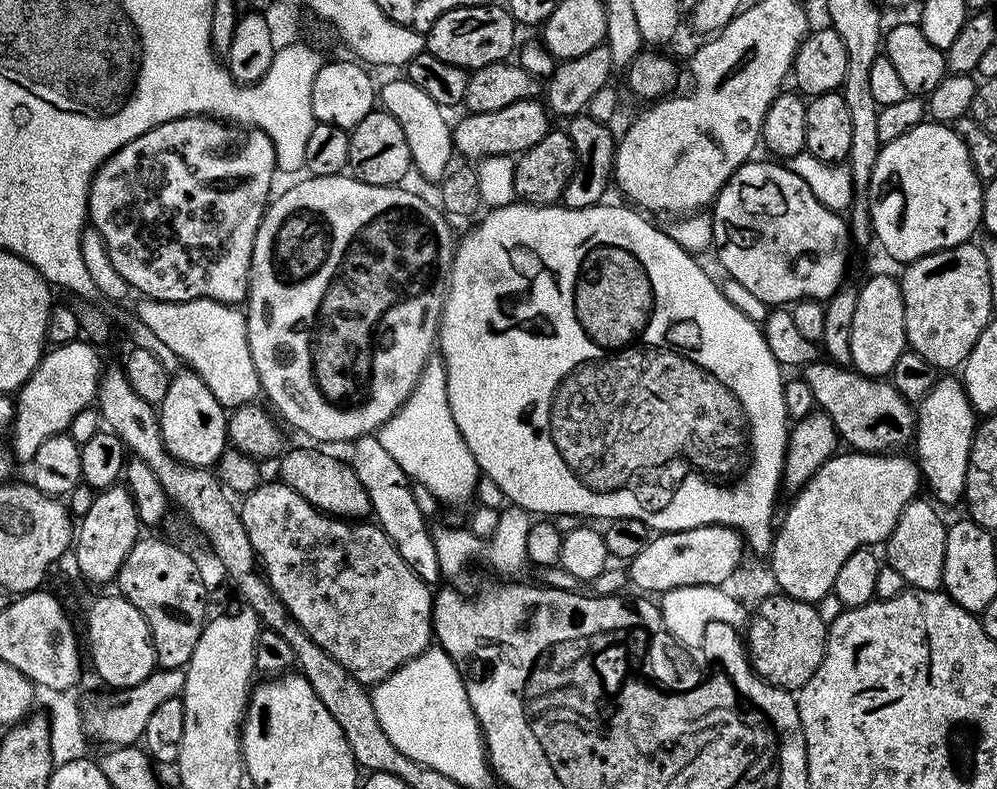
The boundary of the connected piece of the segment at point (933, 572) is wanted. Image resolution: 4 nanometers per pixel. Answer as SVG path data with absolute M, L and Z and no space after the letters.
M917 498L909 502L902 510L894 530L886 541L887 567L898 570L898 574L902 574L905 585L909 589L921 592L935 592L942 585L942 566L946 558L948 533L946 520L936 513L937 505L931 499L928 500Z

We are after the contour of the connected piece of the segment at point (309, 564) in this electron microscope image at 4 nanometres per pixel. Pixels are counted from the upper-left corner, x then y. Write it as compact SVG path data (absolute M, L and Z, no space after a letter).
M283 482L275 483L258 483L255 489L243 497L244 504L241 503L239 505L242 526L246 526L246 534L250 534L250 546L254 546L256 559L269 586L275 590L278 598L282 598L286 610L299 622L302 630L306 630L306 634L310 634L310 638L314 642L318 642L318 646L322 646L322 650L326 650L326 654L330 654L339 664L346 666L346 670L350 670L350 674L354 674L354 678L358 678L358 682L362 682L366 686L381 684L390 674L394 674L394 670L398 670L406 662L410 662L418 654L425 652L433 643L433 589L428 582L420 578L406 564L402 558L402 554L395 548L394 541L385 534L379 524L376 522L371 522L371 524L364 524L368 522L349 522L344 518L329 516L328 513L320 511L319 508L316 508L310 502L306 502L306 498L302 498L302 494L298 494L298 490L294 490L291 486Z

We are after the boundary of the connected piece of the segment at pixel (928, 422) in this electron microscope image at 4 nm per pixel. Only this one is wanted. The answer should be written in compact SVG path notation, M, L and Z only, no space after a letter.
M955 375L945 376L948 376L945 380L944 377L937 379L936 385L924 395L923 400L919 401L914 433L914 445L916 444L914 456L918 461L923 483L933 492L931 495L941 505L952 504L955 500L957 503L964 495L966 466L978 423L977 413L972 407L963 383L957 377L956 380L952 377Z

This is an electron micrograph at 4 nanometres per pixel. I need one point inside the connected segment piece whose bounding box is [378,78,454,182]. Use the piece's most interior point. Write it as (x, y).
(430, 137)

